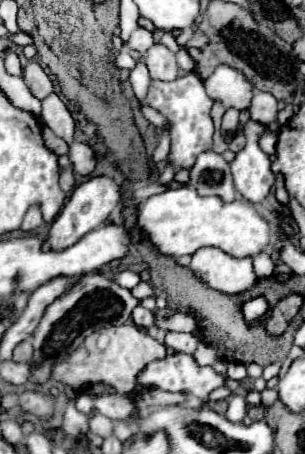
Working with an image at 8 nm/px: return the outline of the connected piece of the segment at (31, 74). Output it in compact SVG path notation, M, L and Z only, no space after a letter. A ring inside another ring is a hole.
M30 62L30 64L24 68L24 82L28 84L30 92L32 92L38 100L44 100L44 98L48 98L48 96L54 92L52 80L48 78L48 74L46 74L36 62Z

